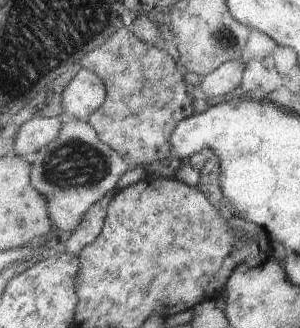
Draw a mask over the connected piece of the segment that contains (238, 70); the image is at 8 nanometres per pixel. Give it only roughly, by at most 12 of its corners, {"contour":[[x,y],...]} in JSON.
{"contour":[[237,58],[204,76],[206,98],[229,94],[243,84],[247,63]]}

